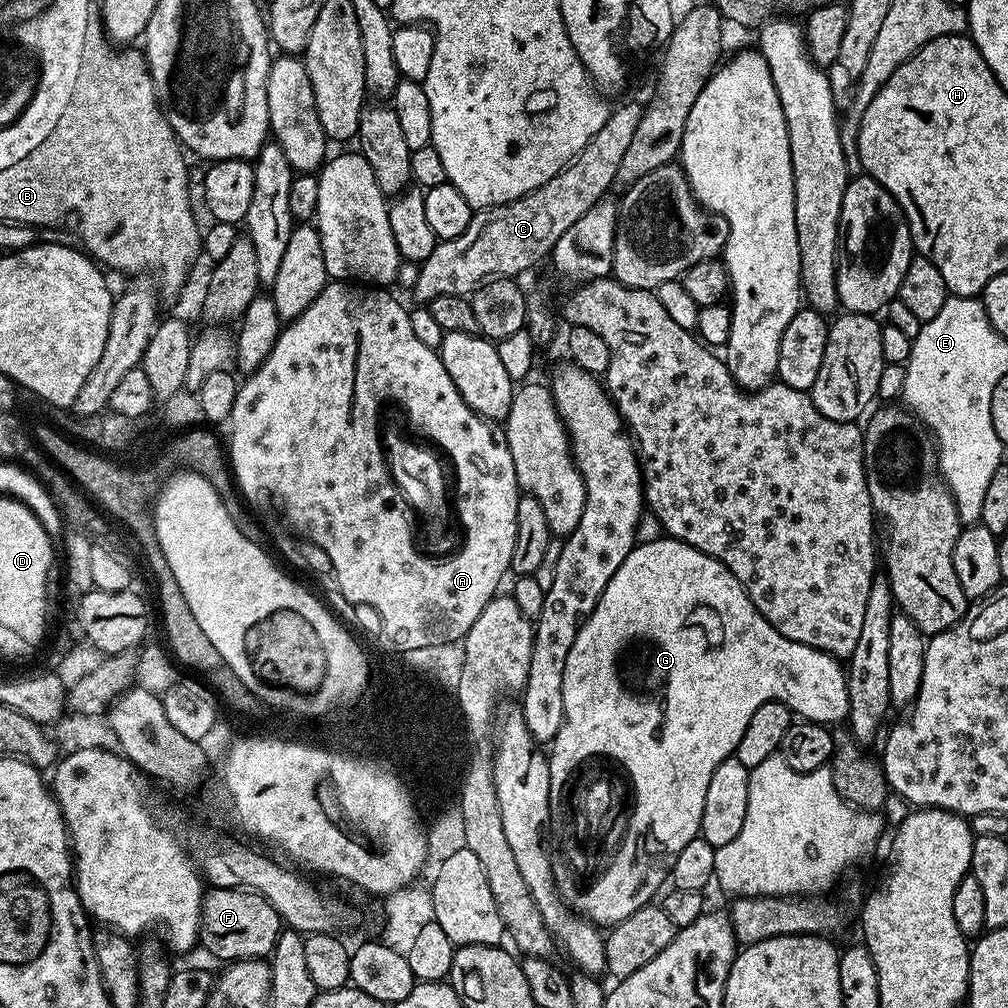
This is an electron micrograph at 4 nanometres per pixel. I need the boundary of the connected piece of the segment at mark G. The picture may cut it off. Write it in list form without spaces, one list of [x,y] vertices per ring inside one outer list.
[[[661,538],[637,543],[626,562],[618,566],[614,578],[610,578],[606,590],[602,590],[596,609],[581,623],[574,638],[574,646],[570,646],[570,654],[566,657],[566,670],[562,678],[564,721],[555,740],[551,741],[552,752],[547,753],[550,766],[550,806],[546,829],[550,878],[556,880],[556,889],[564,903],[569,906],[584,904],[583,915],[597,926],[622,922],[622,918],[630,918],[634,910],[653,903],[657,899],[656,888],[663,889],[666,878],[671,877],[674,862],[678,854],[682,854],[682,846],[700,835],[702,806],[706,806],[706,790],[710,786],[714,770],[718,770],[722,761],[735,753],[738,742],[742,742],[742,734],[746,734],[750,718],[754,718],[754,710],[758,710],[762,702],[771,700],[782,702],[800,720],[836,726],[832,724],[839,720],[841,723],[848,714],[848,677],[845,665],[828,652],[785,640],[772,631],[772,627],[764,623],[763,616],[757,613],[742,582],[738,582],[738,578],[734,578],[734,574],[730,574],[730,570],[713,556],[702,554],[702,550],[683,544],[680,540]]]

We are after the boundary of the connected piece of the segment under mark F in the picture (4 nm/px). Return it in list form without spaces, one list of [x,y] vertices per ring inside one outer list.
[[[212,888],[204,895],[199,941],[202,948],[223,962],[269,957],[281,931],[280,915],[258,892]]]

